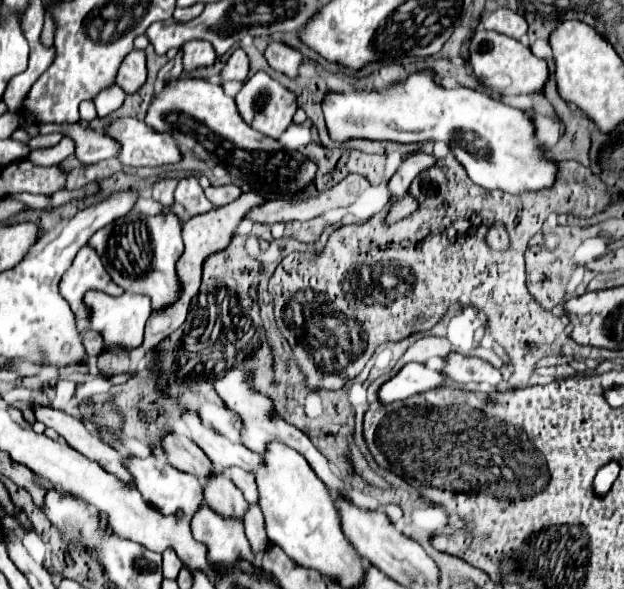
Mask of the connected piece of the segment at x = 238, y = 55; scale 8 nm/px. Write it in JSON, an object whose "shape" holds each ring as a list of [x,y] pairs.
{"shape":[[[242,48],[234,50],[228,58],[228,62],[224,64],[220,76],[224,80],[238,80],[238,82],[244,82],[246,76],[248,76],[248,56]]]}

